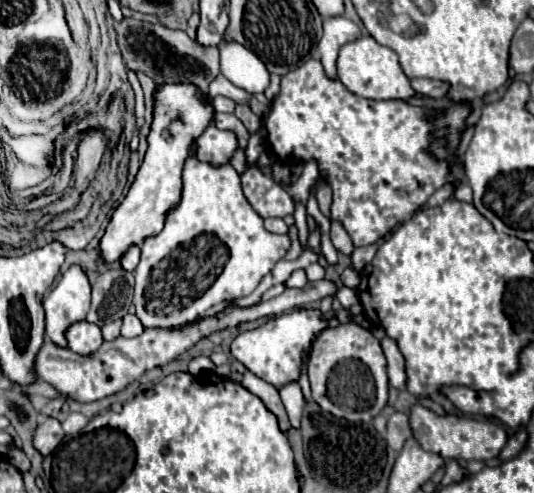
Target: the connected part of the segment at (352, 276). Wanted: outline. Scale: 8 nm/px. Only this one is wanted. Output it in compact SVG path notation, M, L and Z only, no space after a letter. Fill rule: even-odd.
M346 267L346 269L342 271L342 275L340 275L340 281L342 281L346 287L356 289L356 287L358 287L358 273L356 273L356 269L354 269L354 267Z

